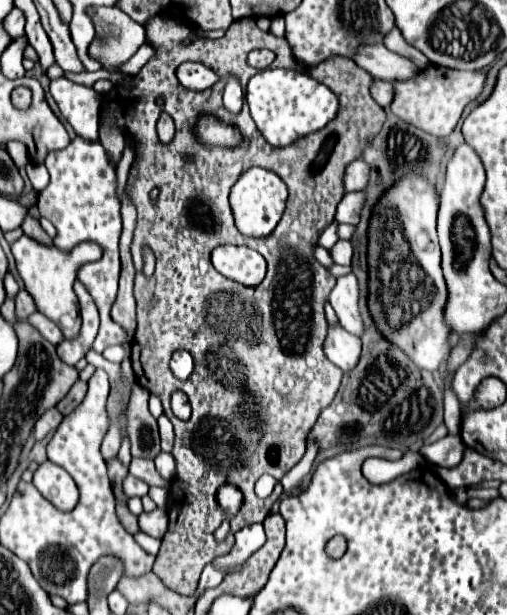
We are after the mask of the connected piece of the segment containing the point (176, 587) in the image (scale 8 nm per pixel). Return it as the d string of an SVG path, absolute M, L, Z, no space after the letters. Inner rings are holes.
M153 17L147 25L147 37L151 45L155 47L155 57L139 71L139 75L133 77L133 87L113 87L111 93L103 95L103 109L115 117L123 133L131 133L133 141L139 143L141 149L141 159L139 159L139 179L135 181L131 189L133 203L137 207L137 227L135 227L135 237L131 245L133 261L135 261L135 301L137 301L137 331L133 339L133 369L137 375L137 383L143 385L145 389L151 389L151 393L159 395L163 401L165 415L175 427L175 443L171 455L175 457L175 477L167 495L167 515L169 515L169 527L167 533L161 539L161 549L157 553L153 573L173 591L179 595L189 595L195 593L201 571L205 569L207 563L211 563L215 557L229 553L233 547L235 539L233 535L253 523L261 523L269 511L271 505L281 497L283 487L281 479L283 475L301 461L305 453L305 435L311 431L315 421L319 419L319 413L323 407L331 405L343 371L333 365L325 353L323 353L323 341L327 337L327 319L325 319L325 303L329 299L331 289L335 287L335 277L329 273L327 267L323 267L315 257L313 249L317 247L317 239L323 233L327 225L335 219L335 209L339 201L345 195L343 189L343 175L345 167L359 159L363 149L369 145L369 141L381 131L385 123L385 111L375 103L371 97L369 89L373 85L373 77L355 65L353 61L345 57L333 57L321 63L319 67L309 67L307 73L317 79L319 83L327 85L341 101L341 111L339 115L325 125L321 131L315 131L311 135L301 137L293 145L287 145L285 149L271 147L267 141L263 141L261 133L257 133L255 123L251 121L249 109L243 109L239 115L231 115L229 111L223 109L221 97L225 89L225 79L227 77L237 77L239 83L247 83L251 75L257 71L247 65L247 53L251 49L271 49L275 53L275 65L283 69L295 69L295 71L305 71L297 61L293 61L291 49L285 41L285 37L275 37L271 33L261 31L255 25L255 19L243 19L243 21L233 21L231 27L227 29L225 37L211 41L211 39L199 39L195 37L193 27L187 23L181 23L171 17ZM193 37L195 41L187 47L181 45L183 39ZM183 61L199 61L207 67L211 67L217 75L221 75L219 83L215 83L211 89L199 93L199 91L189 91L185 89L175 75L175 69ZM163 97L163 107L159 107L155 101ZM161 113L169 113L175 121L175 137L167 145L163 145L157 137L157 119ZM201 115L231 115L231 125L237 125L237 129L243 135L243 141L239 147L213 147L205 145L197 139L195 135L195 125ZM327 139L333 139L333 149L327 157L325 167L315 169L315 157L321 151L321 143ZM185 153L191 155L191 163L185 163L183 157ZM255 163L267 163L267 169L277 173L291 197L287 197L287 209L279 221L279 225L269 233L267 237L253 239L245 237L237 231L233 213L229 207L229 191L245 173L249 167ZM151 189L159 189L159 199L155 205L149 201ZM283 237L285 237L285 269L283 269ZM143 245L149 245L149 249L155 255L155 273L151 277L143 275ZM219 245L247 245L255 251L259 251L265 261L267 261L267 277L263 279L261 285L255 289L247 289L215 271L211 265L211 251ZM177 349L185 349L193 355L195 361L195 371L187 381L179 381L173 377L169 369L169 359ZM175 391L183 391L189 397L191 403L191 419L189 421L179 421L173 411L171 411L171 395ZM269 473L277 479L277 485L273 493L267 499L259 499L253 491L255 481L263 475ZM233 483L241 489L243 493L243 507L241 511L231 519L231 535L225 541L215 539L215 531L225 519L225 513L219 509L215 501L215 493L221 485Z

